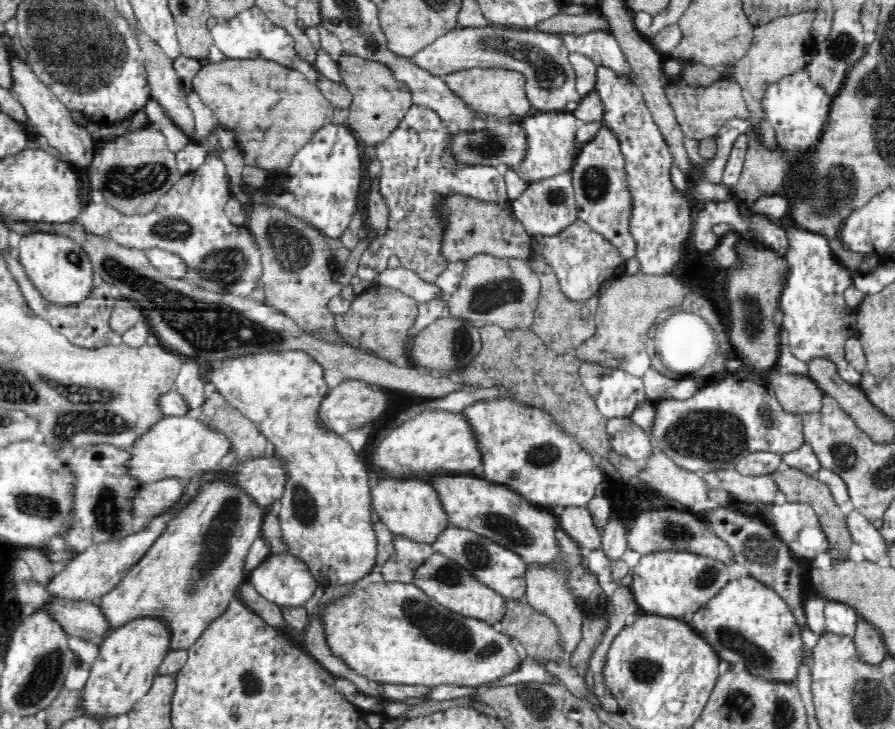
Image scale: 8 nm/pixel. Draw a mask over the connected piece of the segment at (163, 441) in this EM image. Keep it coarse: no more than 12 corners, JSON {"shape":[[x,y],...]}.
{"shape":[[188,414],[136,441],[127,466],[140,486],[190,481],[222,466],[226,433]]}

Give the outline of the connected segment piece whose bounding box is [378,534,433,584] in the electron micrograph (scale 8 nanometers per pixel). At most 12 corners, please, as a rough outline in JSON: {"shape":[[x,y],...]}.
{"shape":[[394,534],[395,551],[378,578],[412,584],[414,571],[432,545]]}

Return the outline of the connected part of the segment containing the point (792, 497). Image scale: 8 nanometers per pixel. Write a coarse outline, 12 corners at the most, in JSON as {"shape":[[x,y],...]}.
{"shape":[[796,468],[770,475],[784,501],[812,505],[834,559],[853,541],[830,487]]}

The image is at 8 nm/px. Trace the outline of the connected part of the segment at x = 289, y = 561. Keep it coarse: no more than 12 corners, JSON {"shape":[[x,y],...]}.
{"shape":[[290,553],[270,554],[246,580],[281,607],[301,607],[319,583]]}

